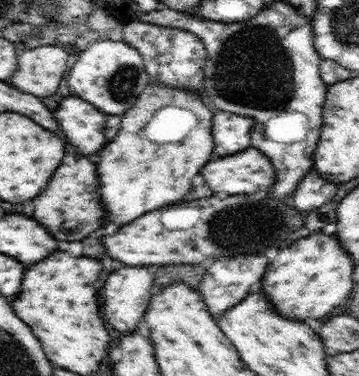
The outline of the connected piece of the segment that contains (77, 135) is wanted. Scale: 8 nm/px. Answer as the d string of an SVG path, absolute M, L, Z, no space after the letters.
M73 94L62 99L54 111L54 119L68 143L76 147L80 155L92 155L104 147L106 118L106 113Z

